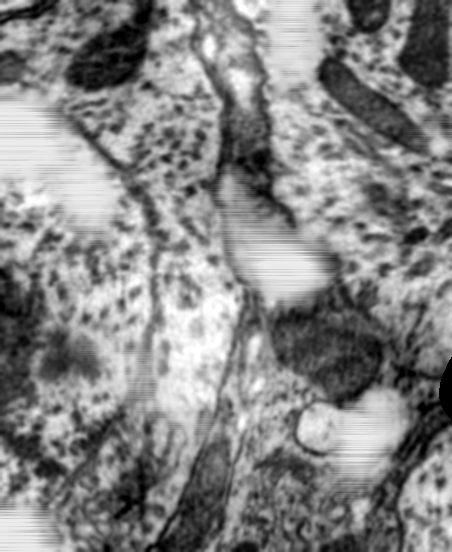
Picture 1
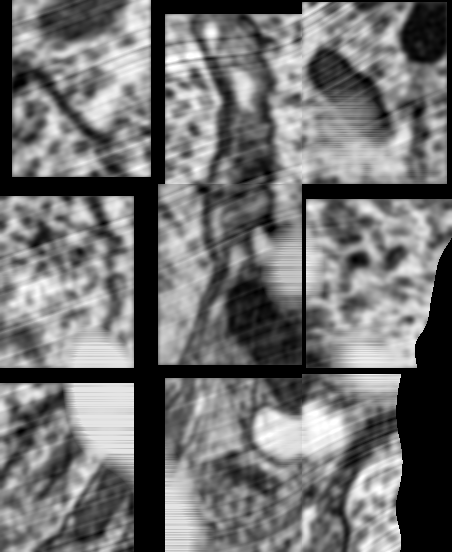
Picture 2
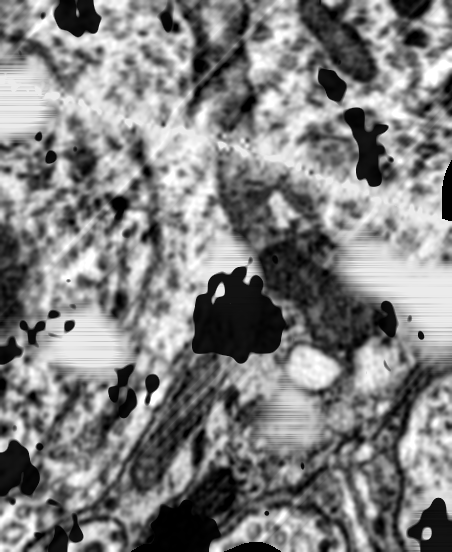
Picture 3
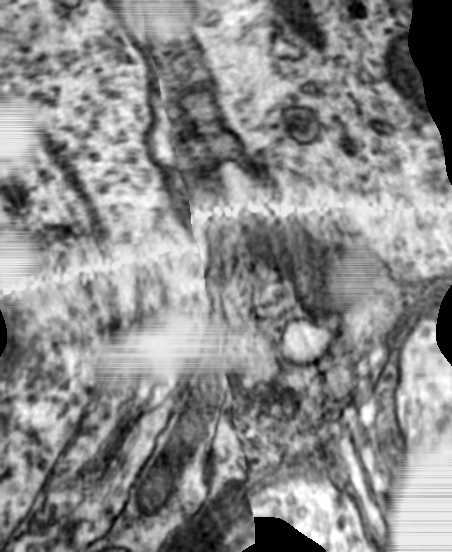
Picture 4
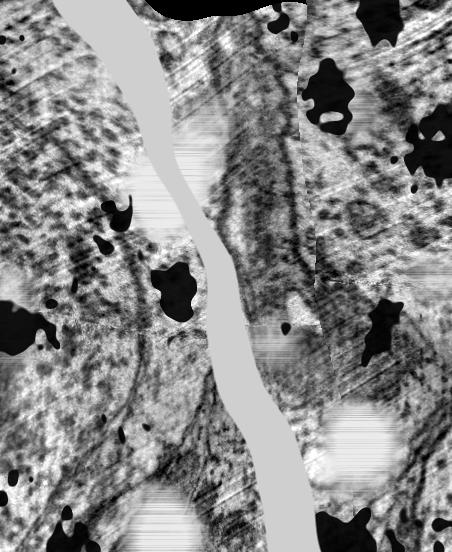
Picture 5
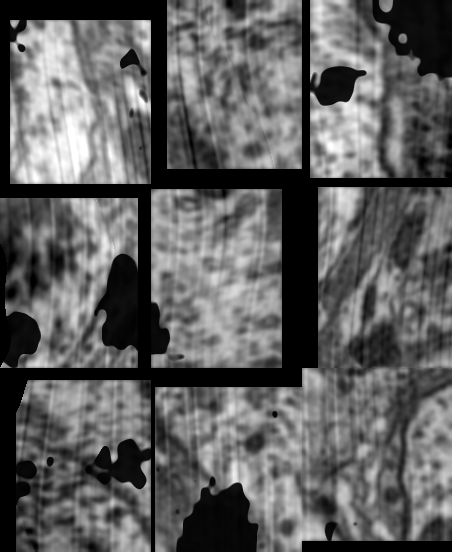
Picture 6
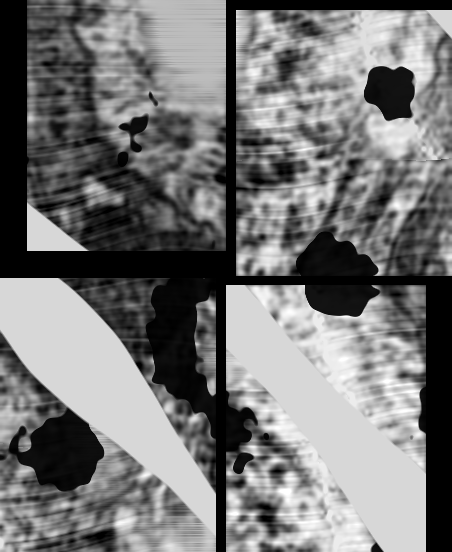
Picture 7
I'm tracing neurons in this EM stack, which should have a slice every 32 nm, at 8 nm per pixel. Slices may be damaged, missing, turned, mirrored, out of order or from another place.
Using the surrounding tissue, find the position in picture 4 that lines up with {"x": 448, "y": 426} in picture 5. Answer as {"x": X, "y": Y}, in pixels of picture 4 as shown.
{"x": 415, "y": 321}

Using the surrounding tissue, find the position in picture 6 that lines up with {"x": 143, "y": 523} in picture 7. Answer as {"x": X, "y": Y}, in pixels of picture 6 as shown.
{"x": 359, "y": 501}

